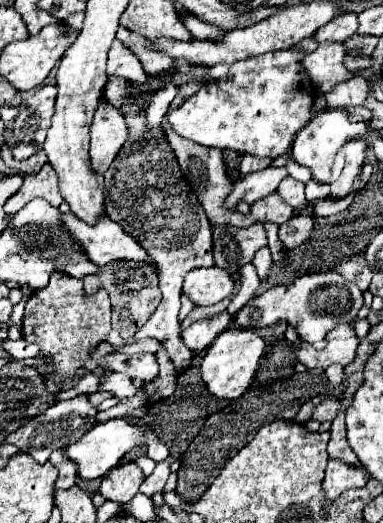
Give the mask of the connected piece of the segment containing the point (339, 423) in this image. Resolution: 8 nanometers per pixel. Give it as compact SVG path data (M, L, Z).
M348 397L343 399L341 402L341 410L339 410L339 416L331 422L331 428L329 428L329 434L331 434L331 440L329 440L329 446L327 446L327 452L329 452L329 456L335 460L339 460L339 462L347 462L347 464L361 464L359 462L359 458L355 456L355 452L349 448L349 444L347 444L347 432L346 432L346 424L345 424L345 414L347 408L352 404L352 397Z

